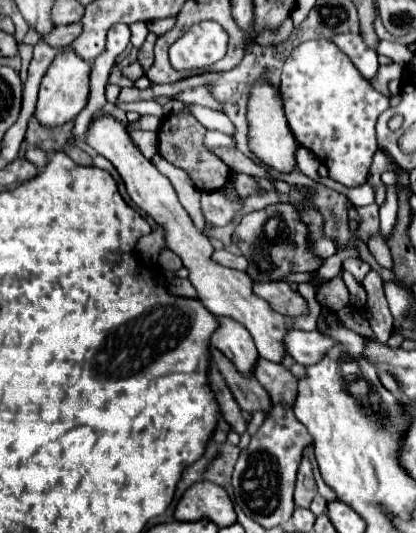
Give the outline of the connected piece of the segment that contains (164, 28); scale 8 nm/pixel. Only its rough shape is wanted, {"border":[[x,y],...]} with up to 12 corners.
{"border":[[175,17],[149,21],[149,31],[165,35],[173,25]]}

